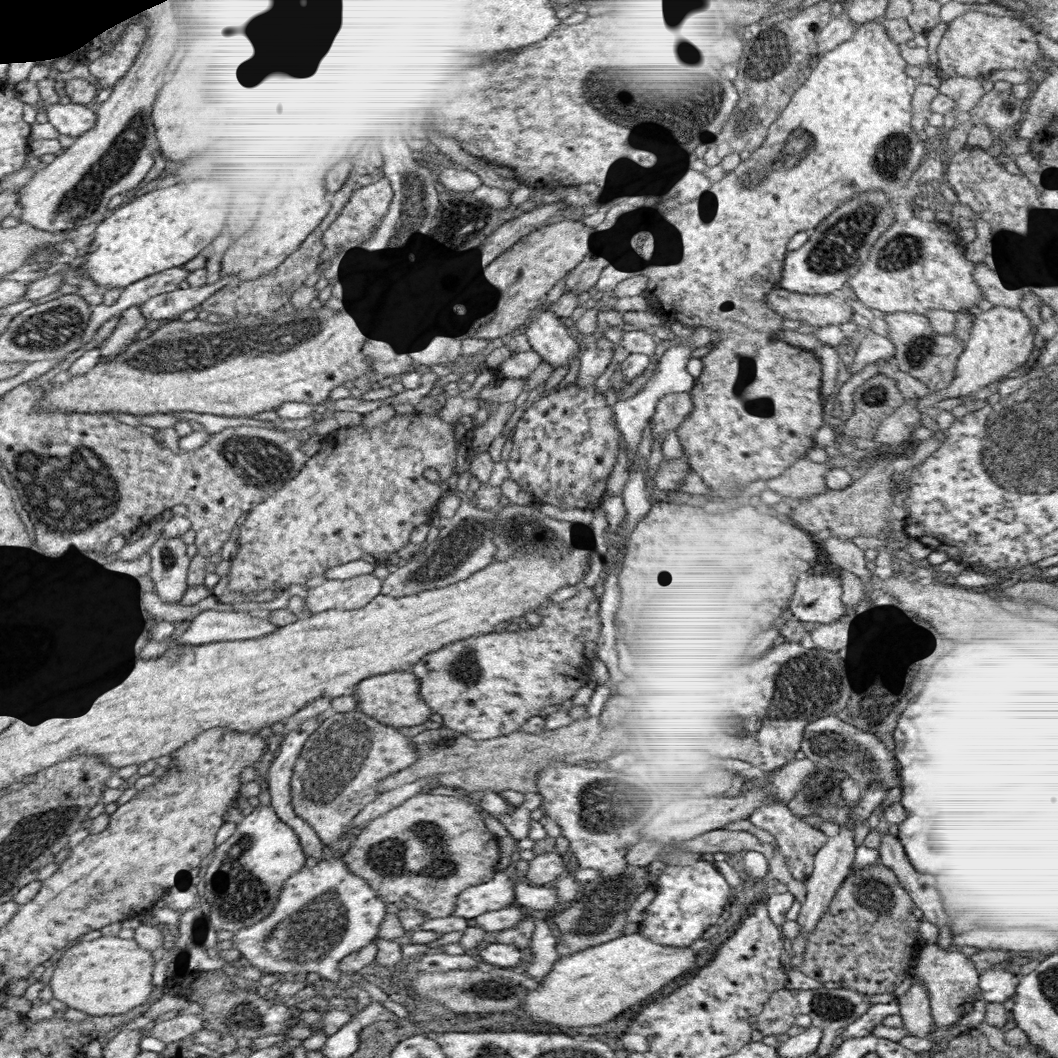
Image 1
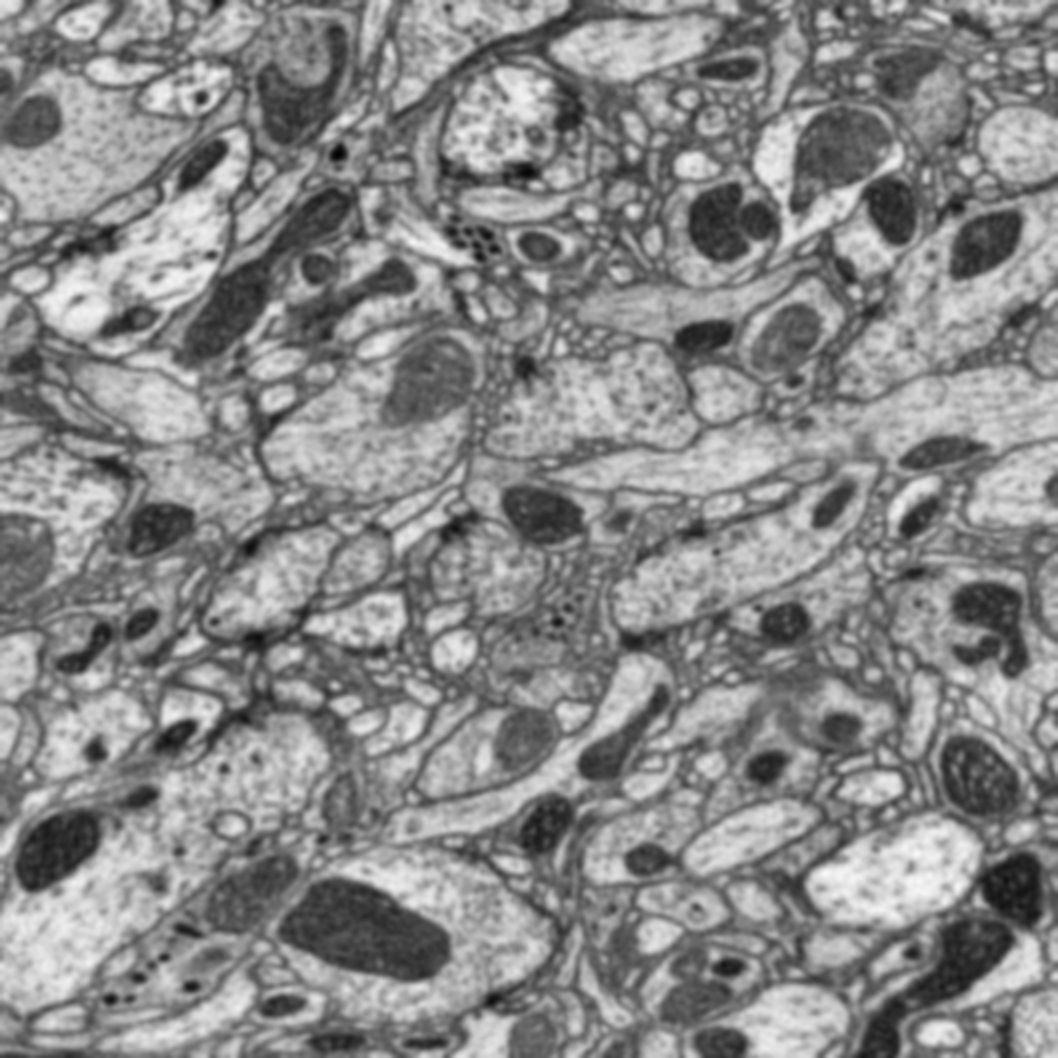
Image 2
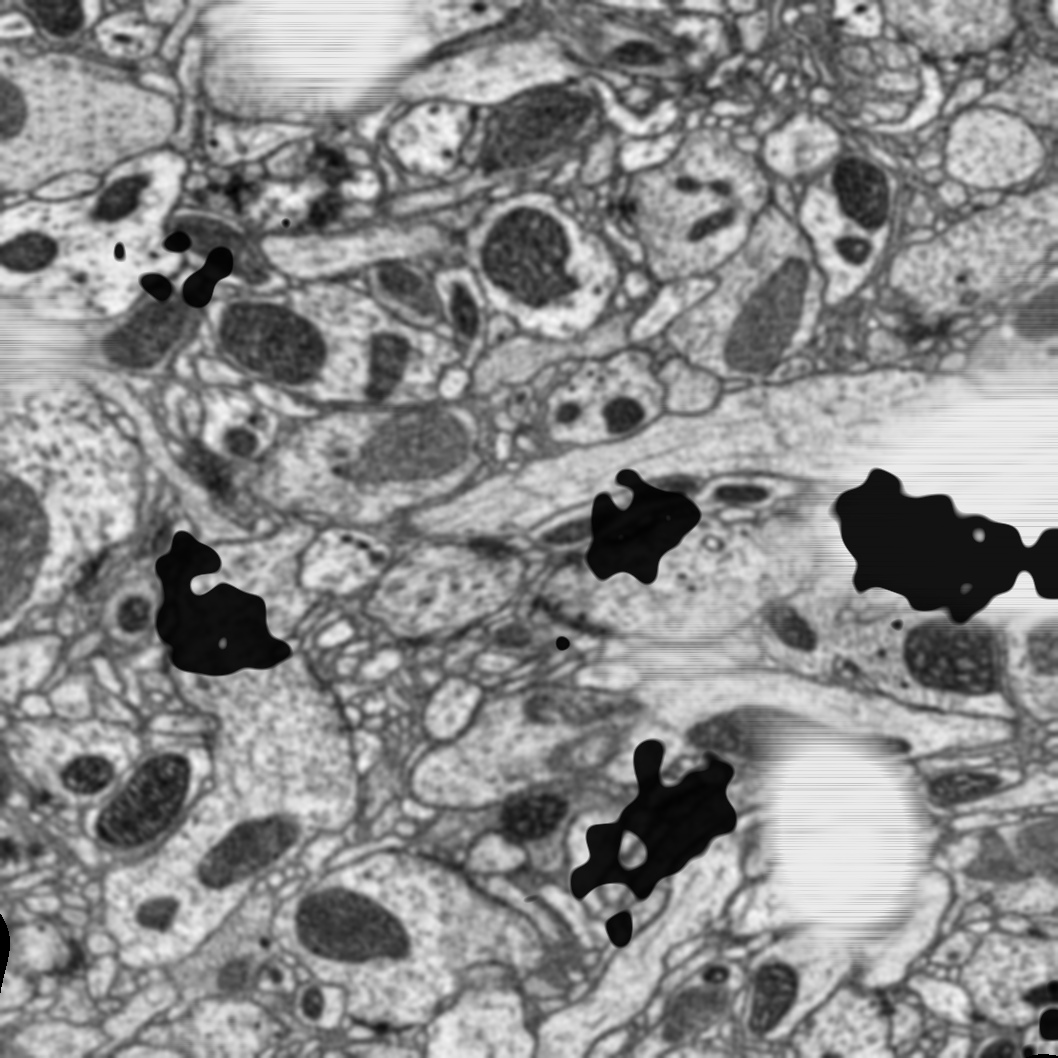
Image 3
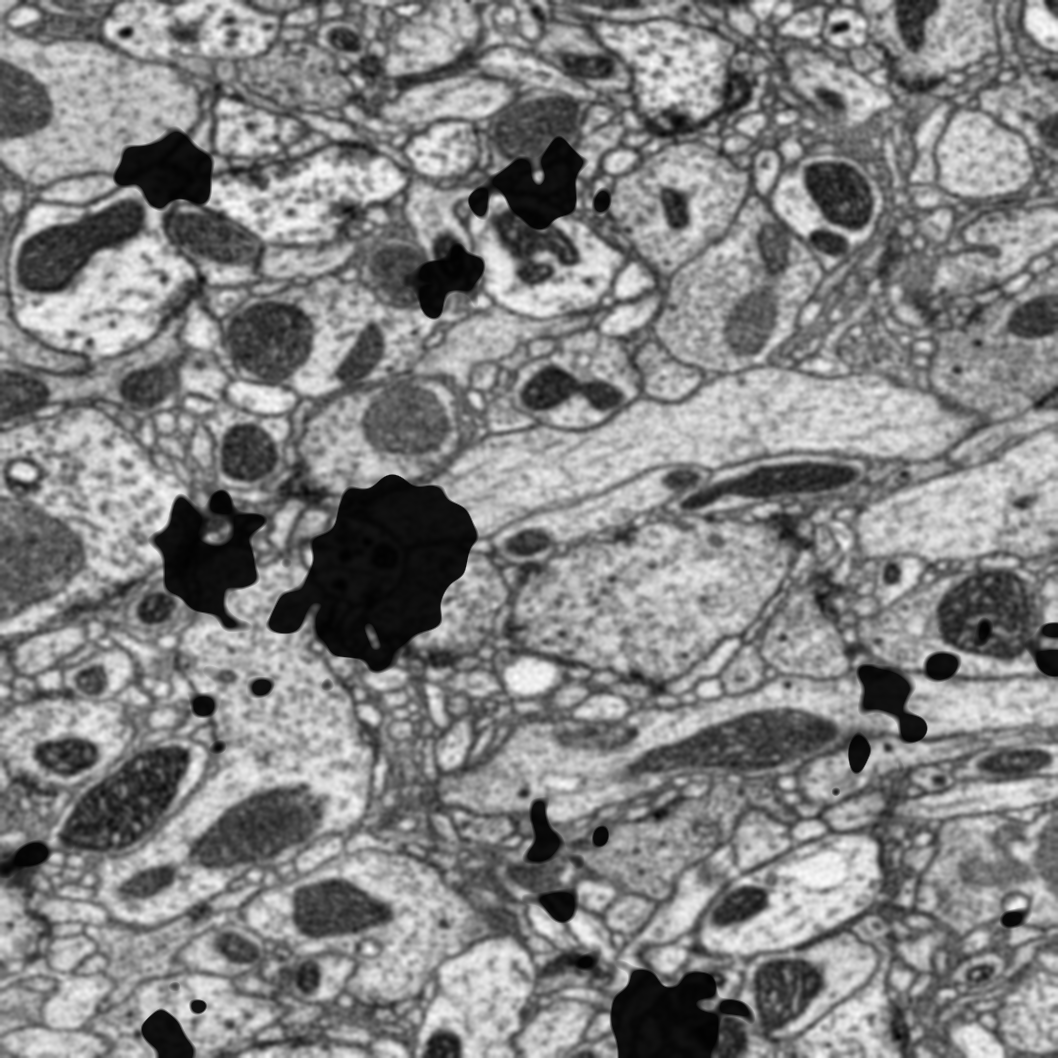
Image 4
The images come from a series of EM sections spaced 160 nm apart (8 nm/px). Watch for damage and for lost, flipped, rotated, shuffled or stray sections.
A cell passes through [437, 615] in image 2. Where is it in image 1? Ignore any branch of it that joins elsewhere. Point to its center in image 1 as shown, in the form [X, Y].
[591, 364]

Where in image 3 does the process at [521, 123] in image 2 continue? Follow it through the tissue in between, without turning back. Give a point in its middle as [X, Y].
[428, 141]

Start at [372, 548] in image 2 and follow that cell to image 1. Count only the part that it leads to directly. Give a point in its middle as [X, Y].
[666, 412]

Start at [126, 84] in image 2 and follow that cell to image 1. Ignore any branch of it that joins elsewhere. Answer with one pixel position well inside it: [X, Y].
[1026, 940]

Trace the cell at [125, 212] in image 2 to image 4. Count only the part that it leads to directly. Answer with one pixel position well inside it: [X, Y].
[77, 191]

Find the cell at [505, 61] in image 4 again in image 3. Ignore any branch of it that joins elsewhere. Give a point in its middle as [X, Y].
[663, 114]

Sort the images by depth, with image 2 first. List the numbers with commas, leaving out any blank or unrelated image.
2, 1, 3, 4

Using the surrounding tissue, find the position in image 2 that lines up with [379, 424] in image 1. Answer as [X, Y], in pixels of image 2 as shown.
[653, 650]

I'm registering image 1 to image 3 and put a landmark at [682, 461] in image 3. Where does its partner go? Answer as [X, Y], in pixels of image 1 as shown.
[398, 618]

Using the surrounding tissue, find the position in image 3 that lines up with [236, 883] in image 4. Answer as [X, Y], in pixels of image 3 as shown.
[253, 899]

